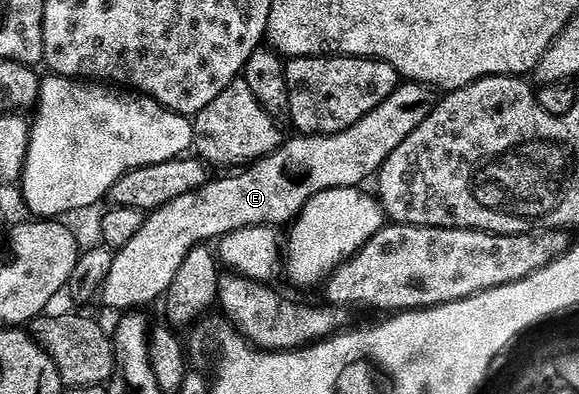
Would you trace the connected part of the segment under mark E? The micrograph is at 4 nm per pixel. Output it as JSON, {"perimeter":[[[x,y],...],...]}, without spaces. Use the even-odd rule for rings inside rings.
{"perimeter":[[[403,83],[398,89],[385,99],[369,115],[365,115],[353,127],[349,127],[340,133],[326,135],[295,135],[295,138],[284,140],[277,151],[273,151],[268,157],[262,157],[259,161],[251,162],[250,166],[242,171],[231,171],[228,177],[208,179],[197,191],[189,195],[181,195],[181,199],[173,199],[173,203],[165,203],[165,207],[155,210],[144,220],[141,231],[125,243],[125,247],[118,250],[112,259],[112,270],[109,271],[103,281],[101,296],[103,301],[111,309],[127,309],[123,311],[139,311],[142,305],[151,305],[155,300],[162,298],[169,291],[173,283],[173,275],[177,275],[177,267],[185,263],[185,255],[189,255],[191,249],[204,243],[214,242],[216,239],[228,237],[238,229],[249,227],[290,226],[298,217],[299,212],[313,199],[313,195],[321,195],[321,191],[330,189],[354,189],[362,186],[366,177],[374,178],[379,168],[429,119],[429,115],[437,104],[436,90],[429,85],[418,83]]]}

